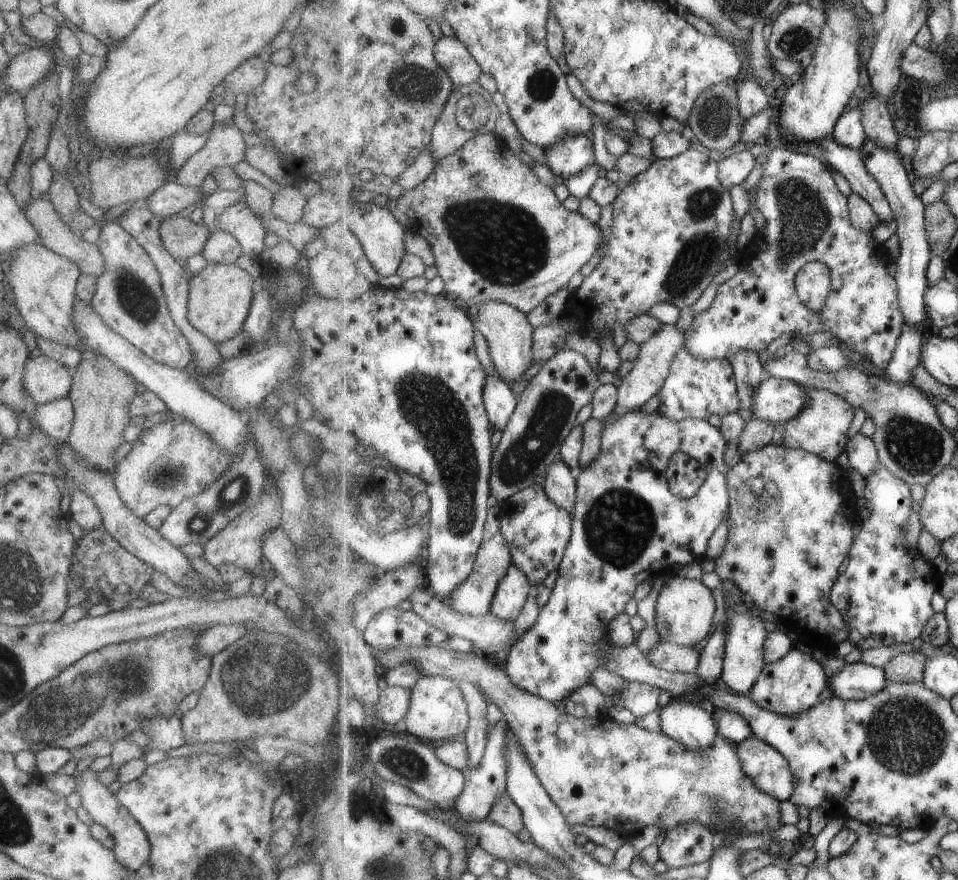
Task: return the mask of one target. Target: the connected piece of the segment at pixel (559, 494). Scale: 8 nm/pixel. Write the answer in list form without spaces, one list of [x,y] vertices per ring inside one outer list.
[[[557,460],[545,474],[543,486],[550,500],[573,515],[578,490],[577,472],[563,460]]]

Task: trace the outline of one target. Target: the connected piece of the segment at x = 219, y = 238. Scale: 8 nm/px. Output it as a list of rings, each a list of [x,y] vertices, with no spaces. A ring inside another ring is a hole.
[[[217,229],[213,231],[213,234],[210,234],[200,254],[207,262],[229,265],[235,264],[237,258],[242,256],[243,252],[233,236]]]

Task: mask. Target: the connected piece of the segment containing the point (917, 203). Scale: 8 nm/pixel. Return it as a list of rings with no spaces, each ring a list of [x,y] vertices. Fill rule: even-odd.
[[[869,138],[860,152],[863,154],[865,165],[871,175],[881,184],[887,201],[892,207],[894,218],[898,221],[898,237],[900,238],[900,255],[895,264],[897,266],[894,278],[898,282],[898,296],[902,314],[906,325],[923,331],[927,326],[928,313],[926,310],[926,295],[930,290],[927,282],[927,266],[931,262],[932,247],[926,230],[926,206],[921,198],[913,191],[909,172],[901,162],[899,152],[877,147]]]

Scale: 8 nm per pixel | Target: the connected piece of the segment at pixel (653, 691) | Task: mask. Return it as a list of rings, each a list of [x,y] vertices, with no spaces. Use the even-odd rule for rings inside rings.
[[[638,681],[630,682],[626,690],[612,704],[631,710],[637,717],[647,716],[658,706],[659,696],[663,690]]]

